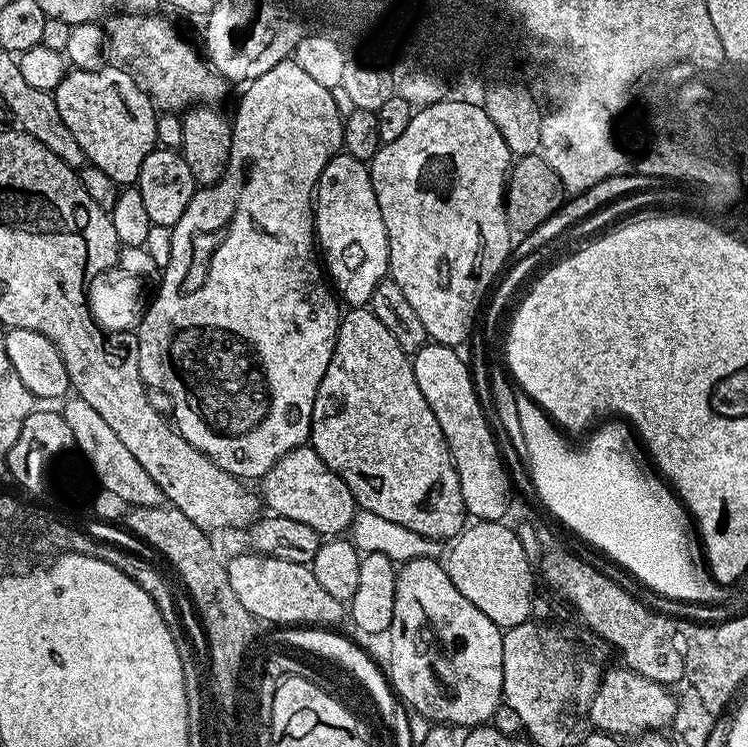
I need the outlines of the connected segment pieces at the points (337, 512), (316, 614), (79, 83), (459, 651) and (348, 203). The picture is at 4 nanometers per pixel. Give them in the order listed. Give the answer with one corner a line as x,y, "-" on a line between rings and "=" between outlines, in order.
311,446
295,448
293,452
278,458
278,462
274,462
272,469
259,481
258,492
263,507
271,515
303,522
324,538
336,538
347,533
357,511
350,486
346,486
346,482
342,482
342,478
338,478
338,474
334,474
334,470
330,470
322,458
318,458
=
239,554
226,564
230,586
234,586
234,594
238,594
238,602
242,602
242,606
255,609
260,617
267,616
270,622
284,622
289,626
336,626
343,616
345,619
345,605
338,598
326,594
326,590
322,590
309,565
286,562
273,556
251,555
=
123,67
72,70
62,78
54,93
58,114
70,126
70,134
82,146
85,161
104,170
119,186
132,186
140,179
142,162
157,147
157,109
135,76
=
439,559
409,560
408,563
399,565
396,573
396,589
394,590
394,618
386,633
386,639
388,639
388,664
386,663
388,683
392,685
392,691
400,697
401,701
411,711
422,714
428,721
436,724
447,724
460,730
471,730
477,726
487,725
491,721
488,719
495,714
496,707
501,707
504,694
504,687
502,686
502,642
504,641
504,632
490,618
482,614
478,607
474,606
474,603
468,602
458,592
457,587
448,577
445,565
=
337,154
324,167
314,193
314,235
319,251
322,253
322,264
326,269
327,279
335,295
343,303
345,300
345,305
348,306
367,305
371,301
374,290
389,275
390,246
386,234
386,222
382,222
382,210
374,194
372,174
365,161
347,154

